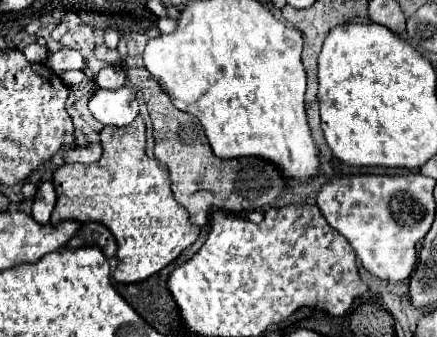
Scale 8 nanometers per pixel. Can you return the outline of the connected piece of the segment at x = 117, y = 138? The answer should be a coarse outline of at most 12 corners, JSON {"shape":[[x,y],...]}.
{"shape":[[144,121],[104,127],[104,155],[54,173],[60,221],[102,223],[118,283],[144,281],[200,229]]}

